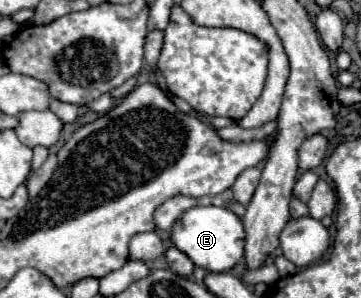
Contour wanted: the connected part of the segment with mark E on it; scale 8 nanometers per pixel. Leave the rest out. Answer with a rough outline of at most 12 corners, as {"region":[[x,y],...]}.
{"region":[[195,206],[171,230],[195,266],[229,272],[245,256],[243,222]]}

